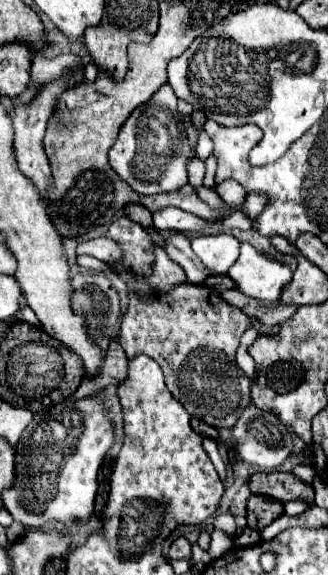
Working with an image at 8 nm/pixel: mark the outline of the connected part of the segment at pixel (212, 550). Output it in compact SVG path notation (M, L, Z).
M215 529L215 531L211 533L211 547L209 547L209 555L211 555L211 557L219 559L219 557L221 557L223 553L227 553L231 547L233 547L233 541L231 541L223 531Z

